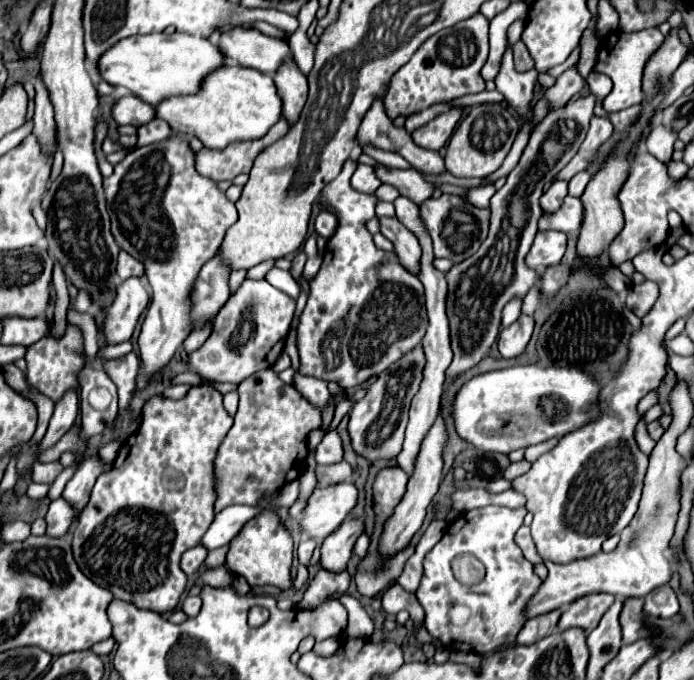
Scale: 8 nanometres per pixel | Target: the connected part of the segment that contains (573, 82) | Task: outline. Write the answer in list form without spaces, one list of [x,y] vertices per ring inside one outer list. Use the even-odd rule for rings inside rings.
[[[576,63],[568,71],[564,71],[550,89],[544,91],[544,97],[552,103],[552,109],[556,109],[568,103],[582,89],[584,89],[584,77],[578,73],[578,63]]]

